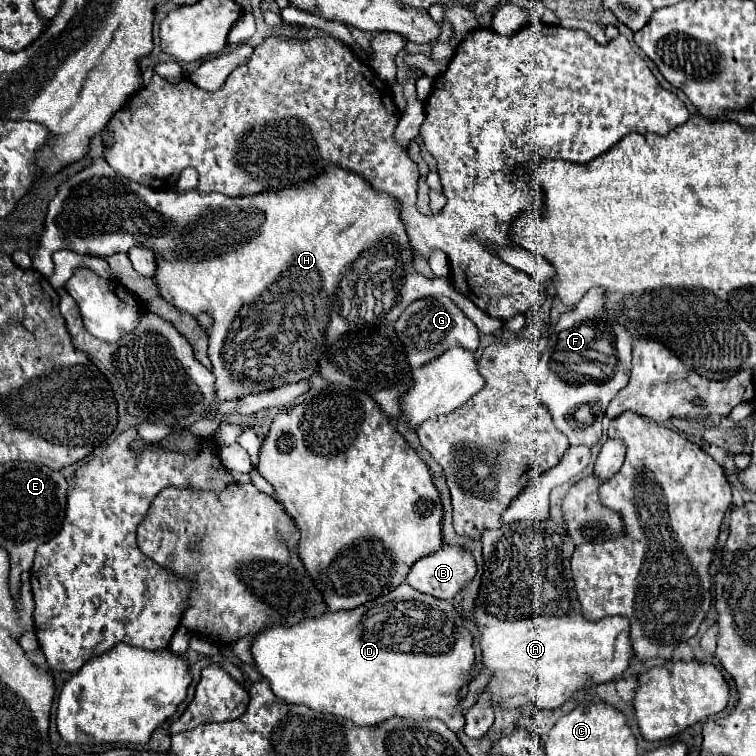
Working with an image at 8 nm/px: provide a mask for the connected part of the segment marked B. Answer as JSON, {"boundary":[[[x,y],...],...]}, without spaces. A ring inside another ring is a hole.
{"boundary":[[[444,543],[436,553],[422,557],[412,567],[412,571],[406,577],[406,583],[412,585],[412,587],[416,587],[418,591],[434,595],[438,599],[454,599],[454,595],[460,589],[464,589],[474,579],[474,575],[476,575],[474,555],[470,551],[466,551],[464,547],[460,547],[460,545],[448,545],[448,543]]]}

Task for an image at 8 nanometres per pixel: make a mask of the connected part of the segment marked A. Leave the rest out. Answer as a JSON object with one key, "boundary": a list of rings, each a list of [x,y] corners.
{"boundary":[[[550,517],[546,521],[516,521],[498,529],[486,529],[482,535],[486,569],[476,599],[474,621],[480,627],[484,665],[492,671],[488,689],[492,693],[494,705],[524,707],[532,703],[536,707],[556,709],[578,689],[612,681],[630,665],[630,659],[634,655],[630,641],[630,619],[614,615],[590,621],[580,613],[580,603],[570,569],[574,551],[572,539],[568,537],[570,535],[566,525]]]}

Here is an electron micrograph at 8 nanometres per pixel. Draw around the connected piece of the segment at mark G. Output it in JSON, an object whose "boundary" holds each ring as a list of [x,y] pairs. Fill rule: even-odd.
{"boundary":[[[424,297],[416,299],[400,319],[394,323],[396,333],[400,335],[400,341],[404,343],[406,357],[412,369],[418,369],[420,365],[428,363],[432,357],[438,357],[444,353],[444,349],[452,345],[462,345],[466,349],[476,351],[478,349],[478,329],[476,325],[462,313],[462,309],[450,299],[450,297]]]}

